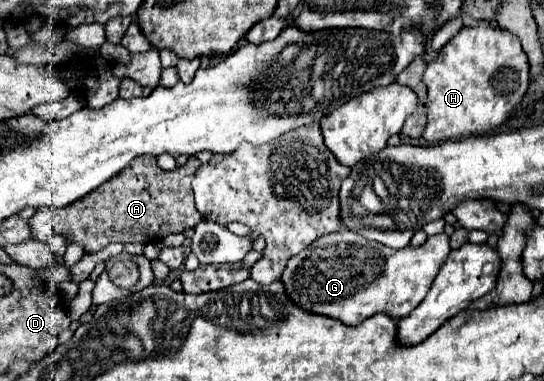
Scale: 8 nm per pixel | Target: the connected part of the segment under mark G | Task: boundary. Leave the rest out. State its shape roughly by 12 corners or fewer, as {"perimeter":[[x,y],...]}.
{"perimeter":[[352,230],[288,260],[288,296],[348,326],[408,316],[452,252]]}

